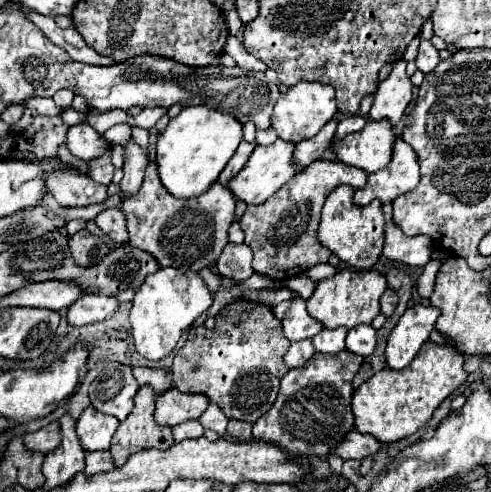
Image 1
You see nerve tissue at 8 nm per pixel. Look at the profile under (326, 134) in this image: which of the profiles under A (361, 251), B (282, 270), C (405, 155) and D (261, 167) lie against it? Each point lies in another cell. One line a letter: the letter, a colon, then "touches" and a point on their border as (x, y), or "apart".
A: apart
B: touches (309, 164)
C: apart
D: touches (292, 160)

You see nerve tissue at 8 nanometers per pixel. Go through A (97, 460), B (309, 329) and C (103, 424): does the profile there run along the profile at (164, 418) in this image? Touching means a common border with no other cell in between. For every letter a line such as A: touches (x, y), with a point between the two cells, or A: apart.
A: apart
B: apart
C: apart

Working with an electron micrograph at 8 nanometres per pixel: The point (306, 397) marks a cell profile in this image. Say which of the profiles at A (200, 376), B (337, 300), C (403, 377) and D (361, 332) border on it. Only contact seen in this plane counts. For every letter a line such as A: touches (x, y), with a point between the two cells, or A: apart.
A: touches (276, 397)
B: apart
C: touches (351, 410)
D: touches (353, 352)

